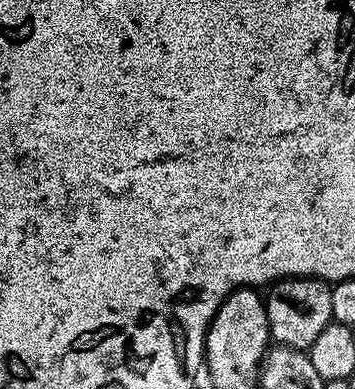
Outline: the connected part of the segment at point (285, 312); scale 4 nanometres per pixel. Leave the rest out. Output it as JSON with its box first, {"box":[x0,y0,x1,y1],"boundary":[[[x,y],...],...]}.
{"box":[264,279,333,352],"boundary":[[[283,279],[280,283],[272,284],[268,291],[264,296],[264,301],[267,309],[270,340],[278,347],[290,347],[296,351],[308,352],[309,347],[315,345],[319,333],[323,333],[323,329],[327,329],[327,325],[333,322],[331,313],[332,286],[323,279]]]}

